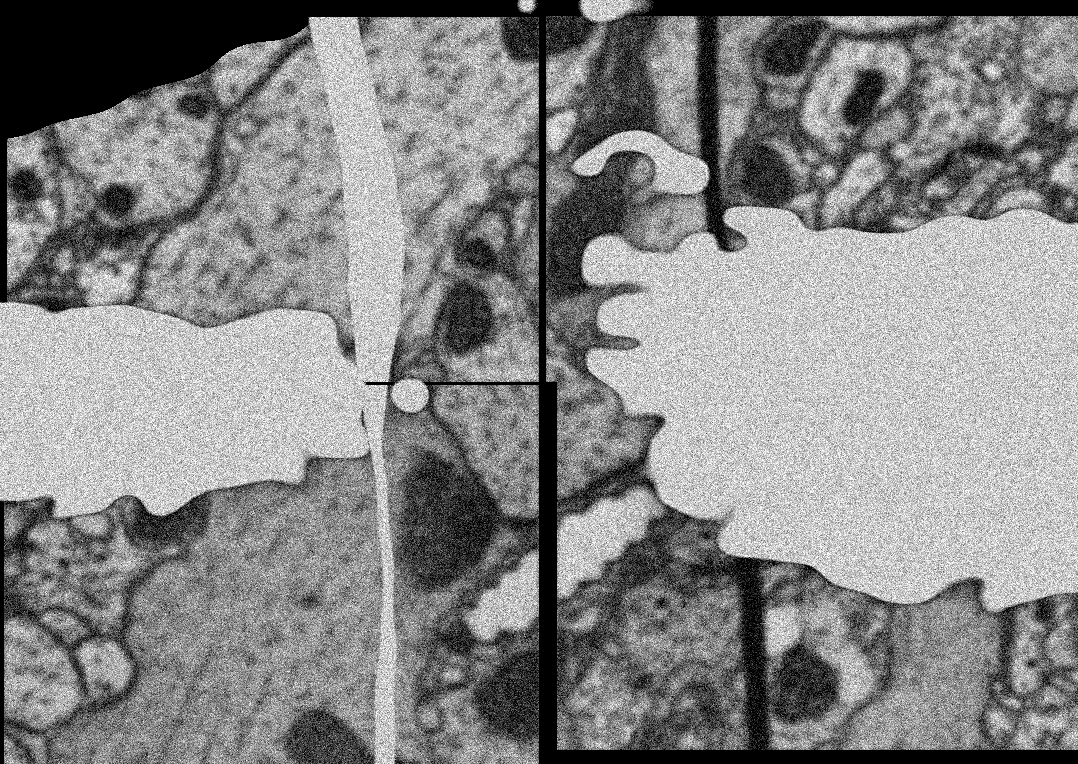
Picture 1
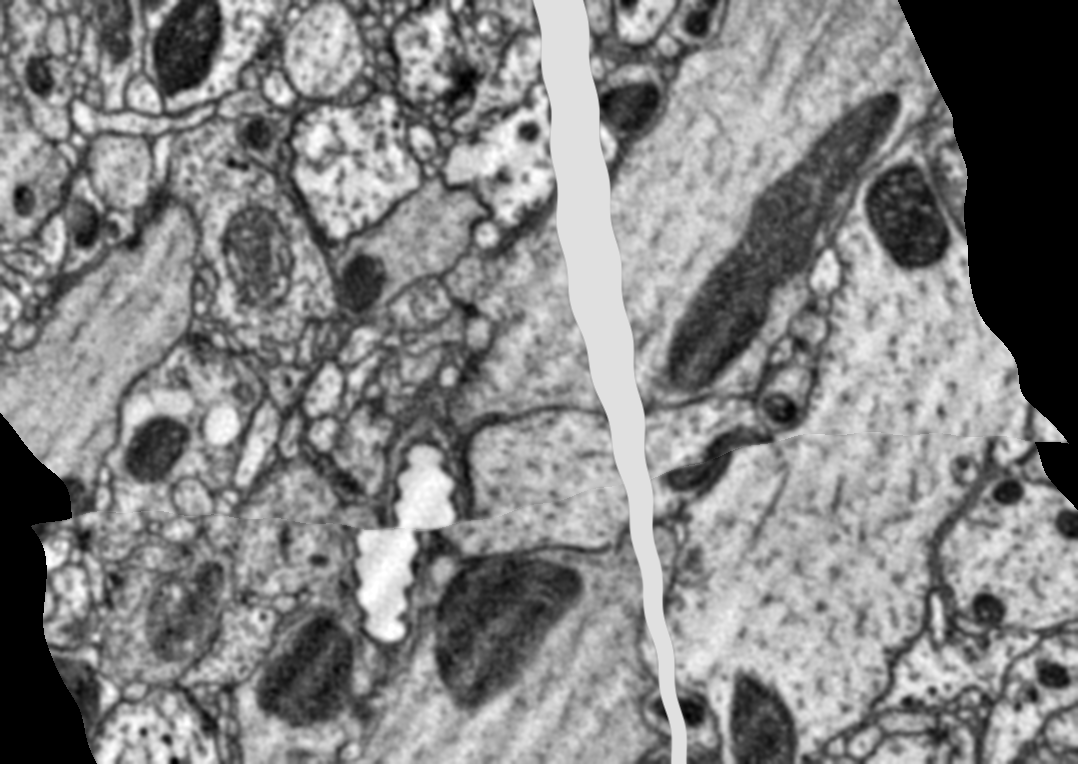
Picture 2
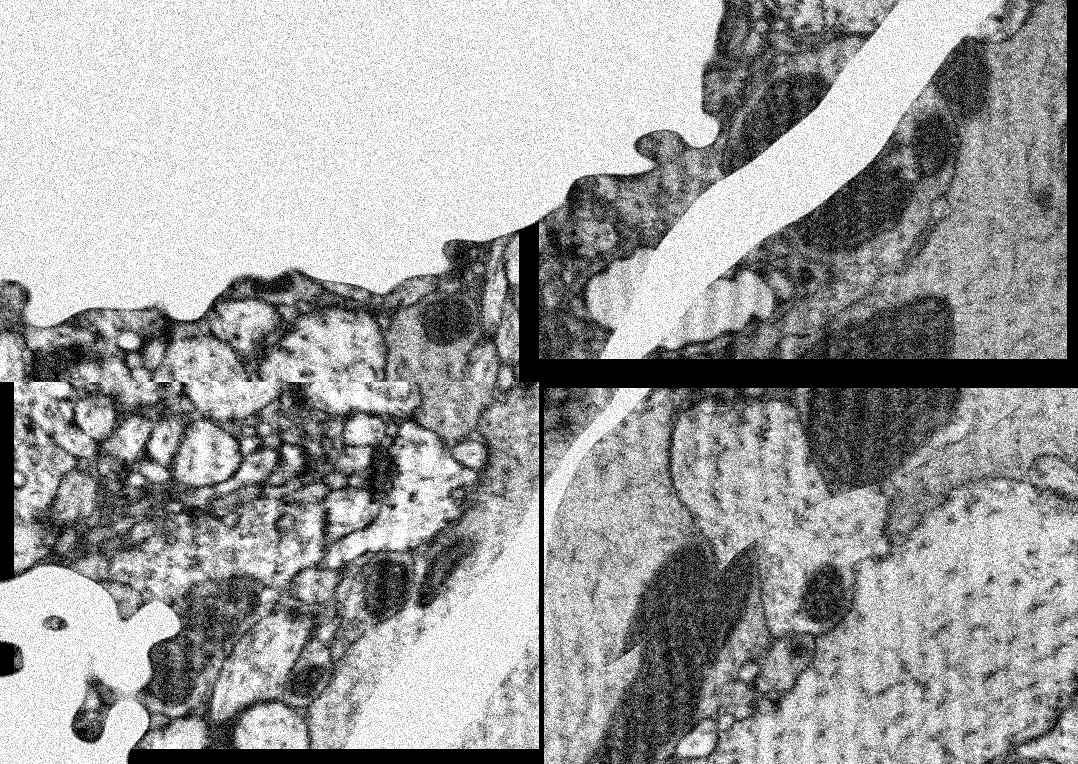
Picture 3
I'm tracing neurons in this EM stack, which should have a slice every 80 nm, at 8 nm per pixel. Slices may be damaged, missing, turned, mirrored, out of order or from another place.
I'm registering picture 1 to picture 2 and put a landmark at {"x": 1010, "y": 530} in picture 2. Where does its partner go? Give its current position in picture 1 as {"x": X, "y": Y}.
{"x": 169, "y": 131}

